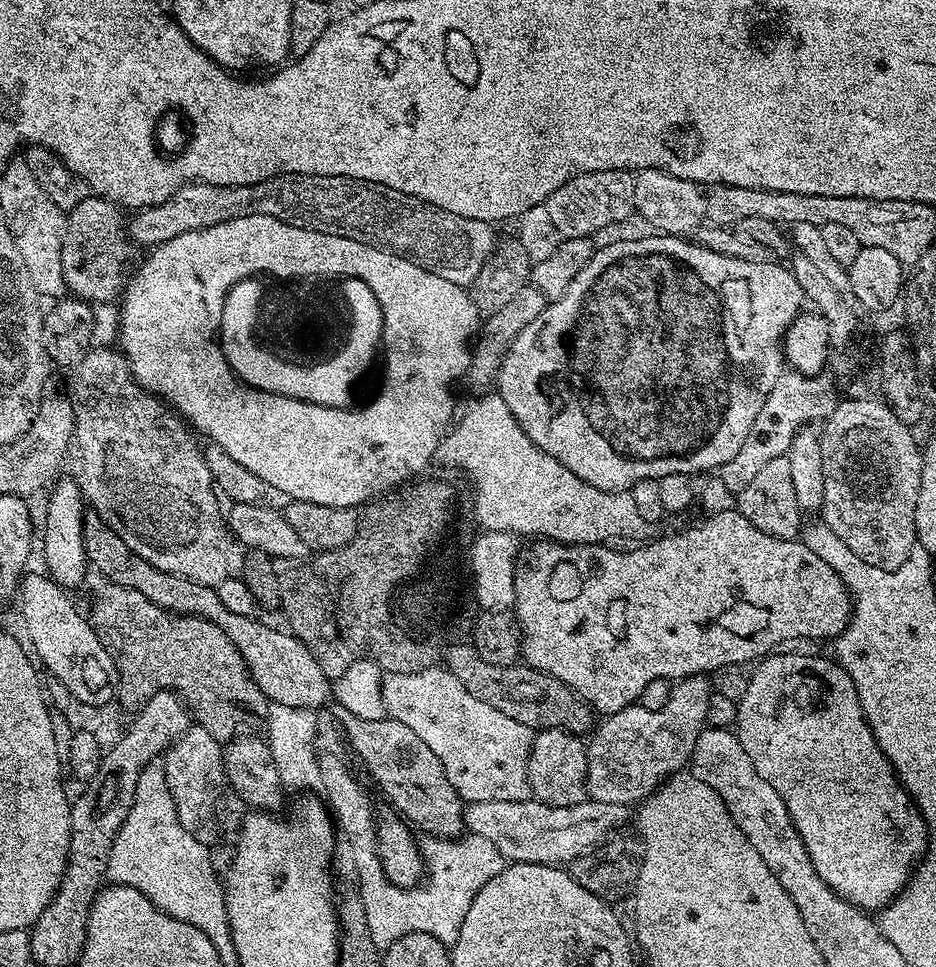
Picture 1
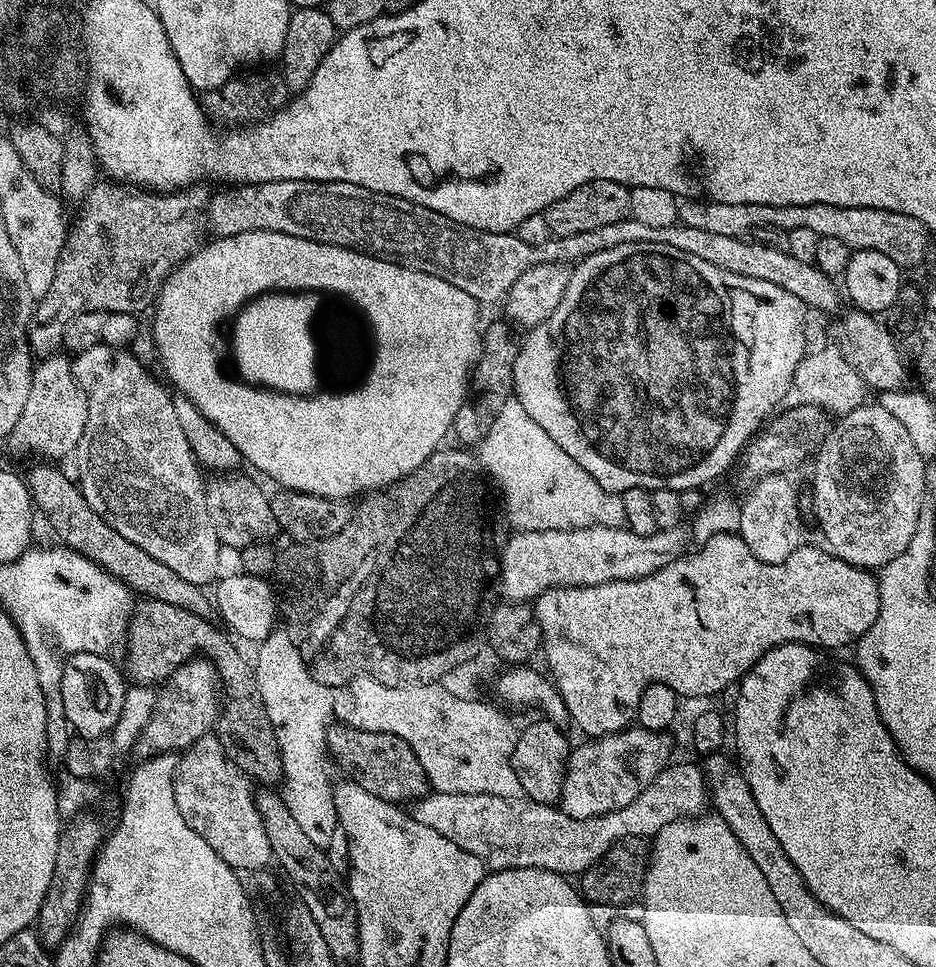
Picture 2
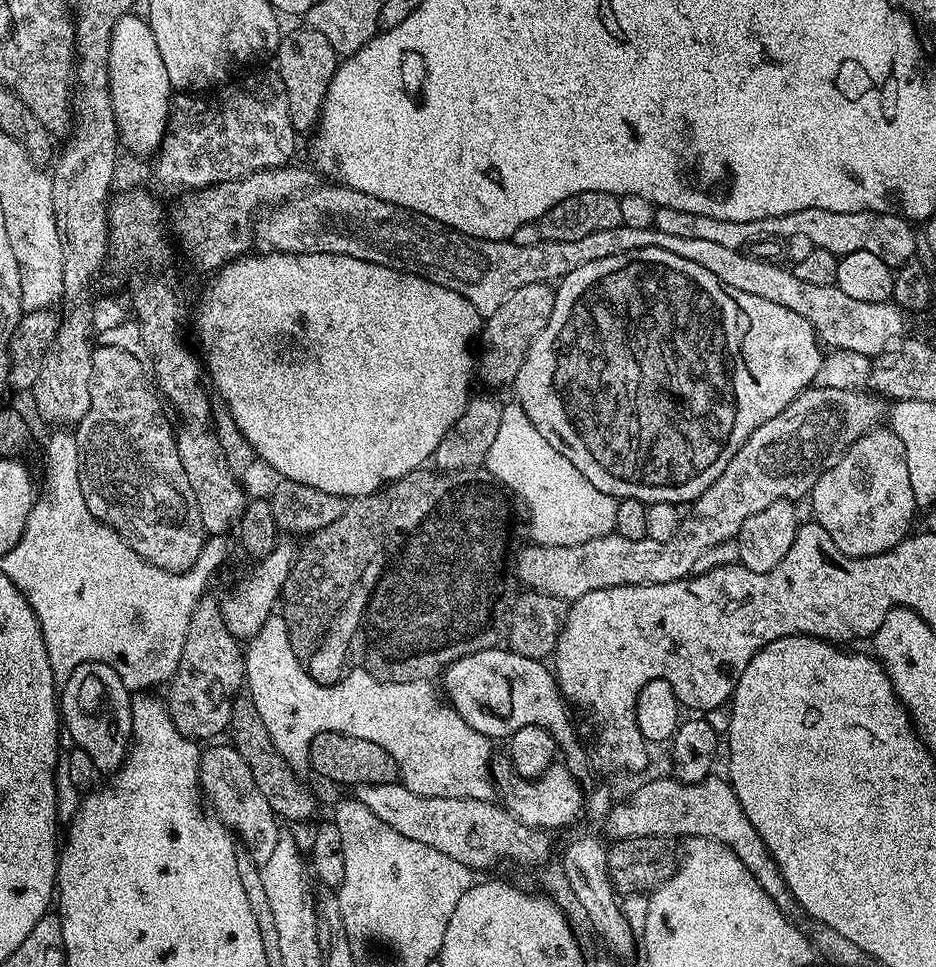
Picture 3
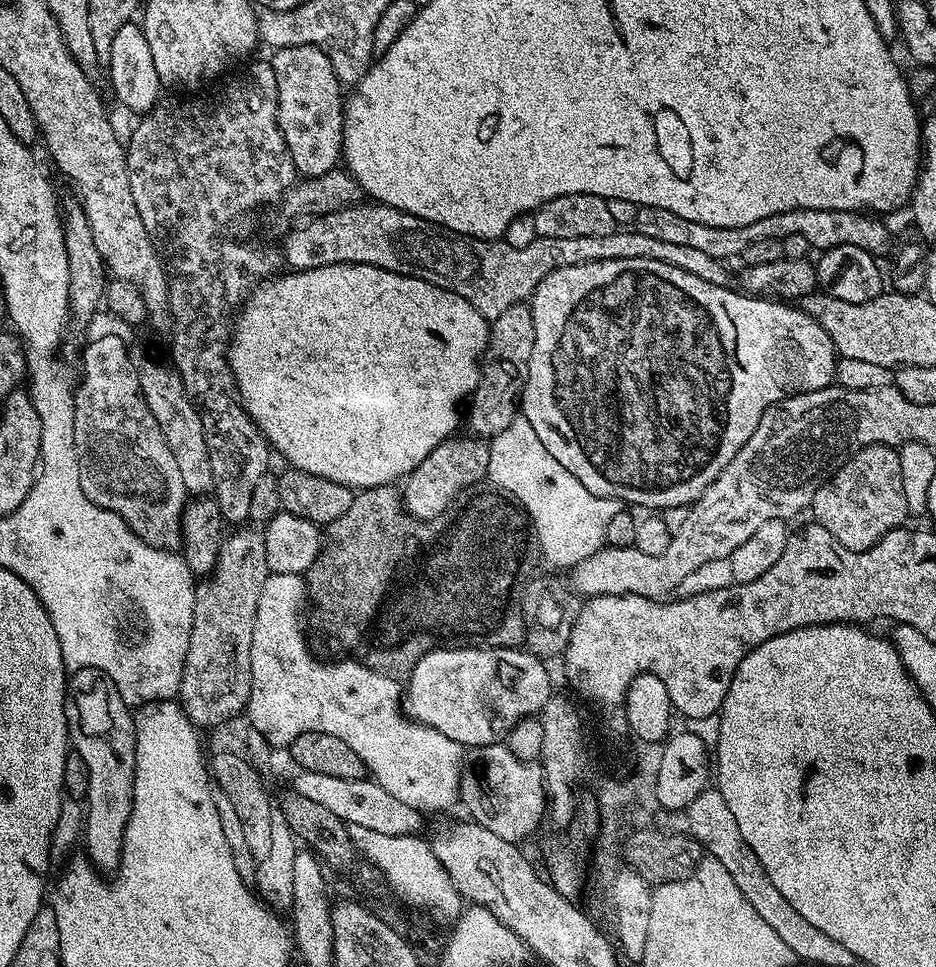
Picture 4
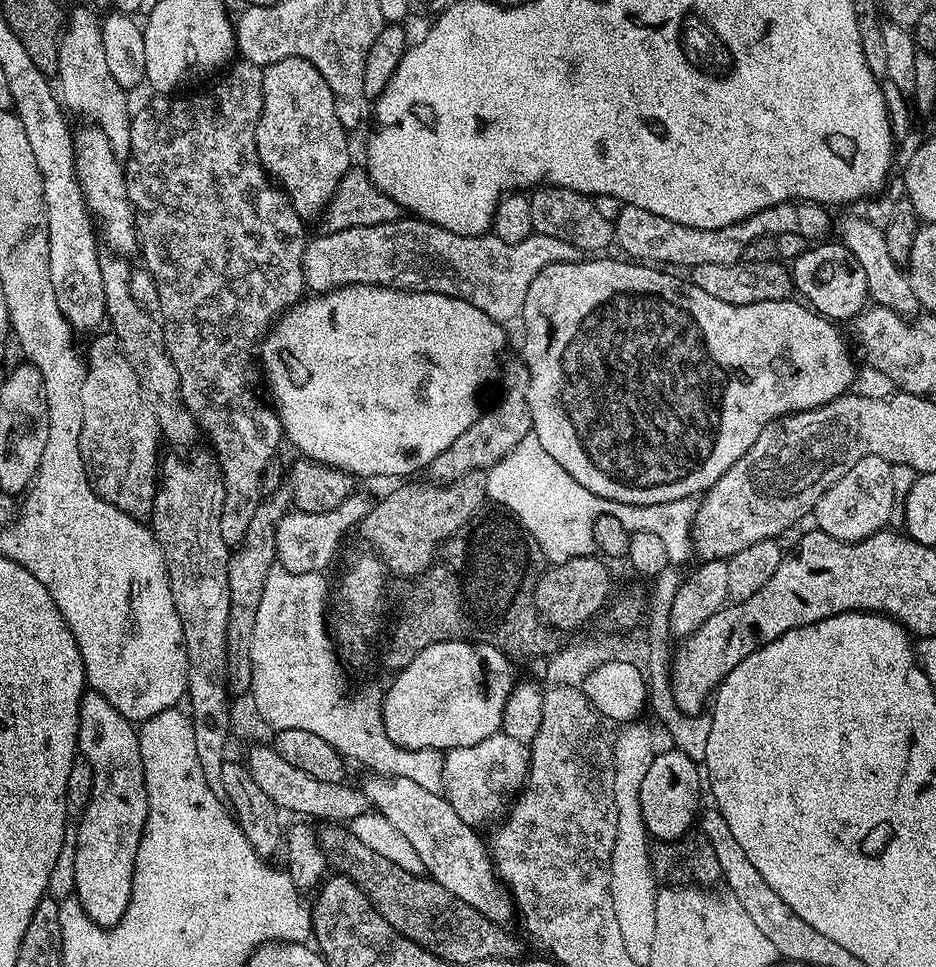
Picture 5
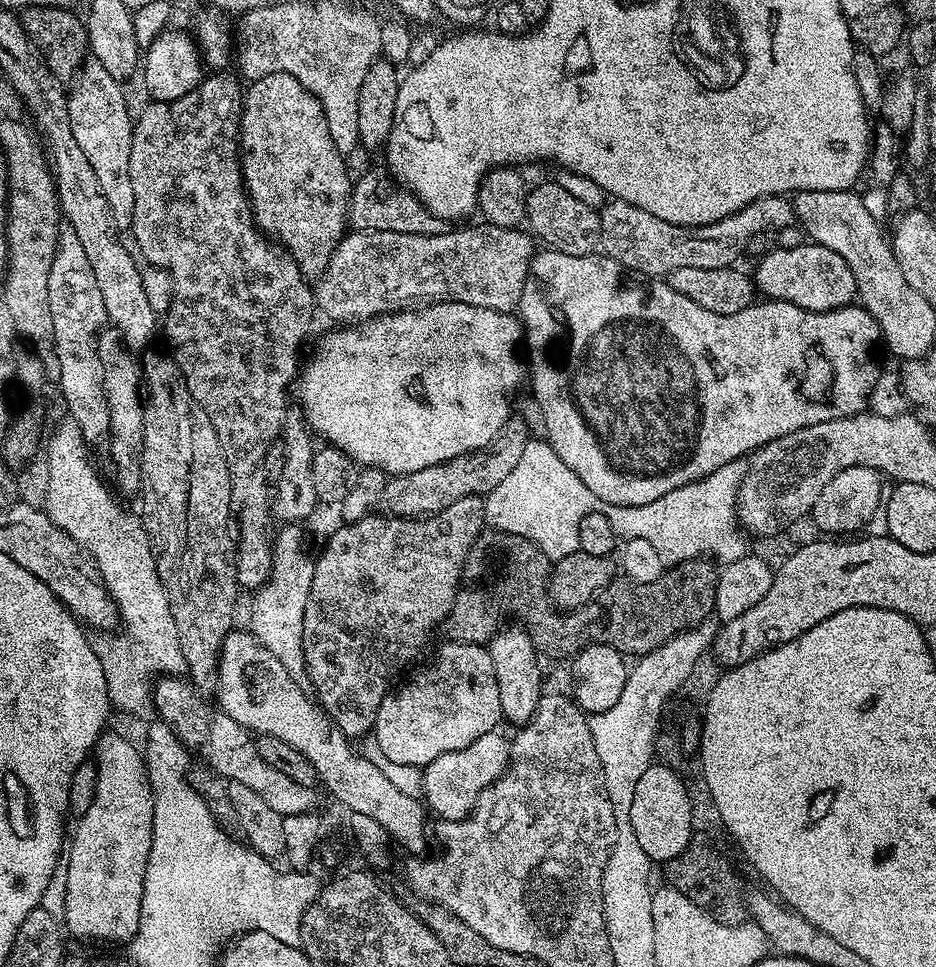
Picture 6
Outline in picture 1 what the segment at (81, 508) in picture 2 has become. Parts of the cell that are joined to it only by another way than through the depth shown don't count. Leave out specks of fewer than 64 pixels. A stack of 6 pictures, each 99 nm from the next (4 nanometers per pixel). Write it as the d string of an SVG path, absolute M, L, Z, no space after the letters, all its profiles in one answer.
M91 510L85 511L83 514L83 536L84 536L84 553L88 559L89 565L100 576L104 576L107 583L118 586L125 586L126 589L138 590L140 594L150 599L161 609L171 612L172 615L191 615L199 616L203 620L210 621L211 624L218 626L226 638L230 638L231 644L239 650L239 654L244 660L244 664L248 668L251 677L254 678L255 684L262 690L264 697L269 703L282 706L290 706L292 709L309 709L318 710L324 705L326 700L331 697L331 681L320 666L314 662L314 656L310 654L306 646L300 639L289 631L284 632L272 628L262 622L258 622L257 617L234 614L230 610L226 610L224 604L220 602L215 588L210 588L205 584L194 582L190 579L184 579L181 576L172 575L169 572L158 570L157 567L150 566L141 556L134 554L126 542L122 538L118 538L112 530L110 530L98 513Z

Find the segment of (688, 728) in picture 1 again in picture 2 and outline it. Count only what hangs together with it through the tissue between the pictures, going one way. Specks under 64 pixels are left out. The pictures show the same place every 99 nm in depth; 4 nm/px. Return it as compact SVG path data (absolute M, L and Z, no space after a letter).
M629 726L609 736L585 739L577 748L575 745L568 754L559 807L570 818L581 820L630 806L673 759L672 744L664 736L660 730Z

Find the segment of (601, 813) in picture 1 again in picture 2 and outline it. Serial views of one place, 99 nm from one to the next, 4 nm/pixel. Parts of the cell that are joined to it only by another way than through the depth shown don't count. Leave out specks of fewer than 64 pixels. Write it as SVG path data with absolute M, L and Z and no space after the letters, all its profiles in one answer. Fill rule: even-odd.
M669 763L622 810L590 818L570 818L559 807L536 804L527 798L507 800L490 794L450 794L429 791L411 805L414 822L438 830L442 838L450 838L454 846L472 852L489 869L541 868L551 872L582 874L613 848L625 840L655 837L670 822L698 816L709 803L708 784L703 771L692 764ZM705 804L705 808L704 808Z

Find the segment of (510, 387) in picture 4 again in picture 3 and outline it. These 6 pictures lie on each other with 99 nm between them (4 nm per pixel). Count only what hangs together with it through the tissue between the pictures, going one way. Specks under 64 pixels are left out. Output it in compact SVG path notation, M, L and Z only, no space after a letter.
M548 282L522 286L518 290L514 290L514 294L510 294L510 298L506 298L506 302L502 302L502 306L498 306L498 310L494 310L492 316L487 317L482 328L482 340L484 336L488 348L482 349L481 352L479 349L478 352L479 379L481 376L492 388L500 388L503 384L511 385L515 381L518 370L522 370L522 362L526 358L530 346L538 338L538 334L542 334L546 322L550 322L550 310L554 308L555 297L553 285Z

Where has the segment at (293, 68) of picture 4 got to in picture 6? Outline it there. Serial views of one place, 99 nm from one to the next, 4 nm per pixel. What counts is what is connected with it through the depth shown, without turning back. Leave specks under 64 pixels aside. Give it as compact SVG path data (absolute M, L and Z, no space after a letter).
M285 72L266 74L251 81L240 109L238 147L256 227L283 245L305 277L320 277L349 227L348 199L352 197L354 180L351 175L348 177L345 153L340 152L338 146L334 146L334 138L330 138L330 126L326 126L326 114L322 114L318 98L314 98L298 78Z

